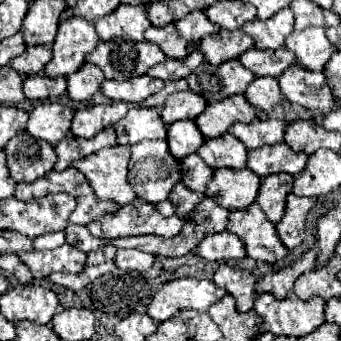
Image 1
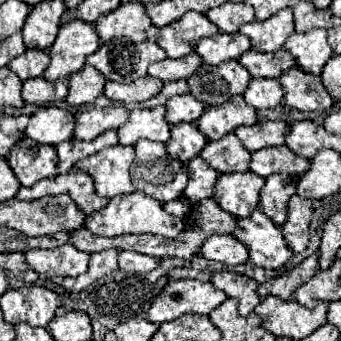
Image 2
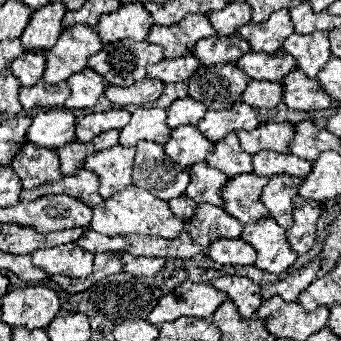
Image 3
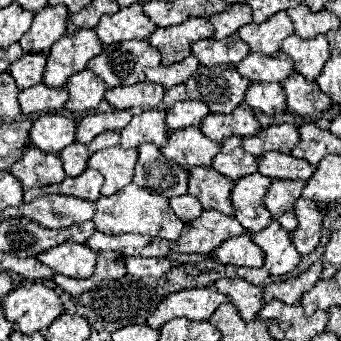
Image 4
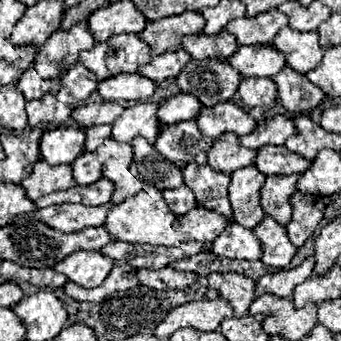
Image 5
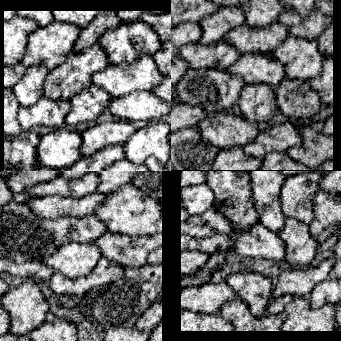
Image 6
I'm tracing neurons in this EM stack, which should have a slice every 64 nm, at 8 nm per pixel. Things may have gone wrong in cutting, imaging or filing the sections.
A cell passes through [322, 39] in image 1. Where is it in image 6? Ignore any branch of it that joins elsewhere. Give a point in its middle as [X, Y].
[302, 60]

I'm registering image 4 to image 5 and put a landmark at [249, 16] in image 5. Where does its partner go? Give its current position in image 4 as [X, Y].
[257, 24]

